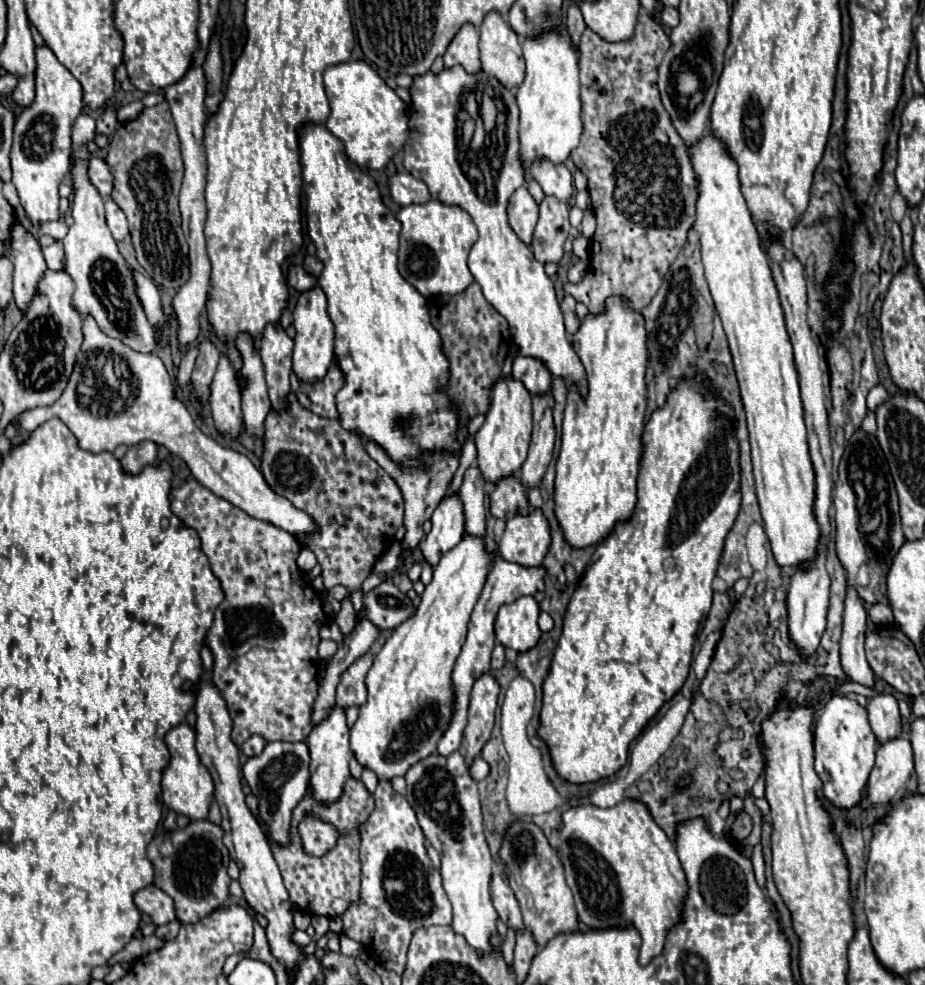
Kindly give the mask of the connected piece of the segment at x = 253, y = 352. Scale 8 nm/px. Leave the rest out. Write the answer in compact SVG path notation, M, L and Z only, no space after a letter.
M238 333L234 339L234 347L242 357L242 367L238 371L238 379L242 379L244 383L240 385L240 393L242 393L242 415L244 415L244 423L248 427L250 433L254 433L256 437L260 437L260 429L264 429L264 417L268 415L270 399L268 399L268 391L266 391L266 381L264 381L264 367L262 367L262 359L260 353L254 345L254 339L248 333Z

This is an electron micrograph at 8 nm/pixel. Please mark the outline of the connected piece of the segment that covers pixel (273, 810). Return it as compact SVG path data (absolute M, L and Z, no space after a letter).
M274 741L268 743L264 753L258 757L250 757L244 767L244 779L254 795L260 795L260 819L268 825L268 833L274 841L288 841L288 829L290 829L290 817L292 809L298 805L298 801L304 797L308 789L308 777L310 777L310 755L306 741L300 743L288 743L288 741Z

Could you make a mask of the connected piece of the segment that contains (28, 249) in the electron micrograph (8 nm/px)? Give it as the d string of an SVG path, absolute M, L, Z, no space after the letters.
M18 221L10 229L8 259L14 263L14 299L26 311L28 301L36 293L36 281L40 281L40 273L46 269L46 261L38 239Z

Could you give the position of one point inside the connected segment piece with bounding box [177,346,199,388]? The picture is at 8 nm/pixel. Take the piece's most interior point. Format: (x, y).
(186, 367)

